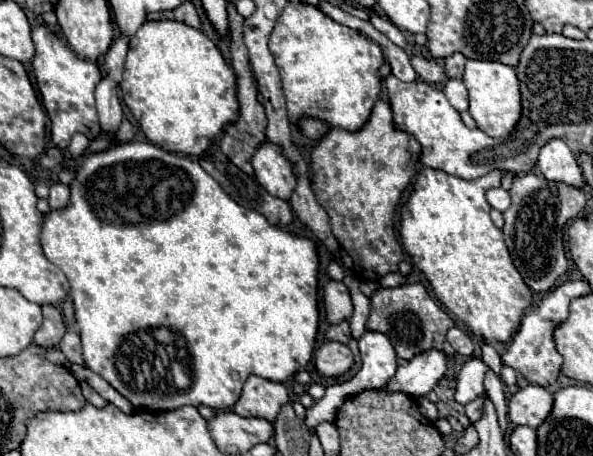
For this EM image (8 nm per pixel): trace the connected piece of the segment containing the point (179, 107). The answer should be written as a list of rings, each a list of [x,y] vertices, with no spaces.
[[[147,21],[137,29],[119,87],[123,103],[149,143],[171,153],[201,155],[239,113],[233,69],[211,39],[179,21]]]

